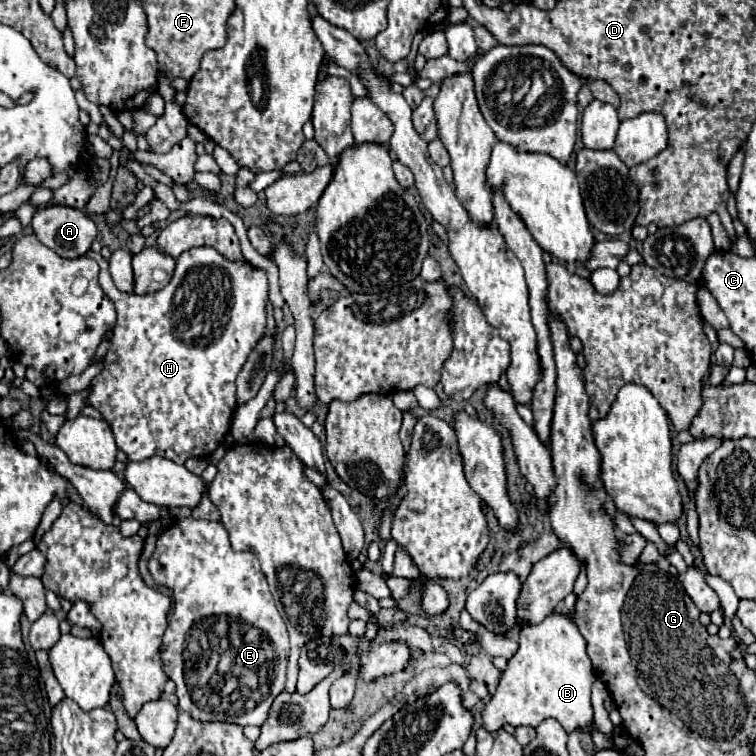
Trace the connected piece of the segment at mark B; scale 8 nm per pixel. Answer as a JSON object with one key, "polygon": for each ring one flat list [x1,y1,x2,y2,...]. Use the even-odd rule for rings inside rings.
{"polygon":[[552,611,542,623,522,623,520,649,508,661,496,693,482,709,482,729,494,733,504,725,536,727,548,717,560,721,568,733,578,725,588,727,592,721,590,689,594,679,596,675,586,655,586,641,566,613]]}

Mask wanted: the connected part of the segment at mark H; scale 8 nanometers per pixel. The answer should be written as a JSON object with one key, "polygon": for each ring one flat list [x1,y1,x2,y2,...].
{"polygon":[[192,247,188,251,184,251,178,259,176,259,176,271,170,279,170,283,154,293,154,295,146,295,146,297,138,297,134,293,122,293,116,289,116,285,112,283,112,277,108,273,108,261,100,255,100,253,86,253,86,256,92,257,98,261,100,265,100,285,104,289,104,293,108,295,108,299,114,303,116,313,118,313,118,321,116,327,112,329,112,339,110,339,110,349,104,357,104,367,102,371,92,379,90,387,88,387,88,397,86,397,86,405,92,405,94,409,100,411,100,415,108,421,116,445,120,451,124,451,128,455,130,461,142,461,146,457,152,455,162,455,166,459,172,459,174,463,184,463,190,457,210,457,218,445,222,443,224,435,230,429,230,421,236,409,236,375,242,369,248,353,254,349,254,345,258,343,258,339,264,335,266,329,266,301,268,301,268,279,266,273,262,269,256,269,248,263,232,263,226,257,222,257,216,249,212,247]]}

